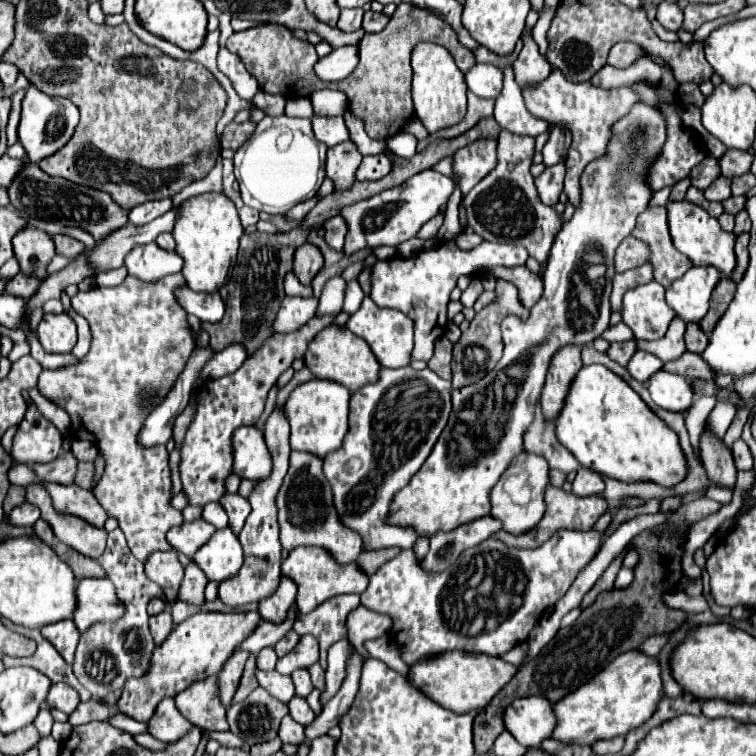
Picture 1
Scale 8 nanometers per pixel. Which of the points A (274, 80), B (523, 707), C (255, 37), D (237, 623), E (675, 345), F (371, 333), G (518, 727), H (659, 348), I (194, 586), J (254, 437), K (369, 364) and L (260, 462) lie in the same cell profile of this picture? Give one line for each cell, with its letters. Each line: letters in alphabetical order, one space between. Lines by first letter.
A C
B G
D
E H
F
I
J L
K

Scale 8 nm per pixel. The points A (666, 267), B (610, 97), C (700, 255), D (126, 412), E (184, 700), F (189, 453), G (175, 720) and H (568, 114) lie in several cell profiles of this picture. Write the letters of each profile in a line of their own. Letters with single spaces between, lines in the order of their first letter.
A
B H
C
D
E
F
G

